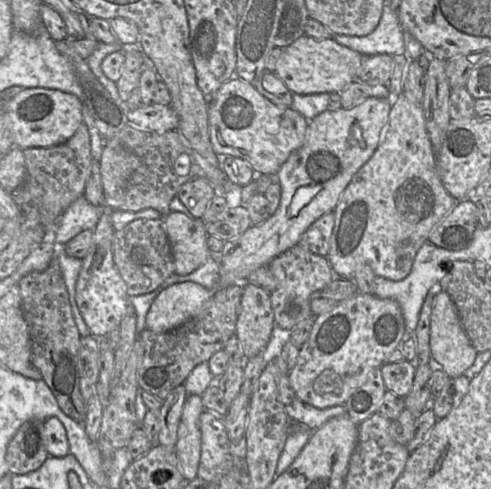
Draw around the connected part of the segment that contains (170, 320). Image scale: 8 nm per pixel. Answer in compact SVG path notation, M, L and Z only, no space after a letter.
M194 282L173 284L162 290L146 315L146 329L154 333L174 330L196 315L212 292Z

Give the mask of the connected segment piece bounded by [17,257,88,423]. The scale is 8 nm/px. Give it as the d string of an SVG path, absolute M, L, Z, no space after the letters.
M54 257L46 270L31 272L18 283L21 306L31 340L31 362L50 388L60 409L70 418L84 423L88 404L80 391L82 362L79 359L81 339L74 320L69 294L60 263Z

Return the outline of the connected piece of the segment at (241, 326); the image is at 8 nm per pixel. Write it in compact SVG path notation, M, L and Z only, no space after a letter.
M253 284L244 286L235 335L246 358L252 358L264 350L274 327L270 292Z

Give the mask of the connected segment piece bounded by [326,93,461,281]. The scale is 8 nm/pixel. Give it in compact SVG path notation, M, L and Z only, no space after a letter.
M400 93L392 100L388 124L381 142L369 160L352 177L333 210L335 214L335 224L326 258L328 259L336 278L352 280L357 268L368 265L376 276L393 281L402 280L410 273L415 255L420 247L428 241L428 236L432 229L451 211L457 201L461 200L456 200L447 192L436 170L436 156L426 130L425 117L421 104L409 101L403 93Z

